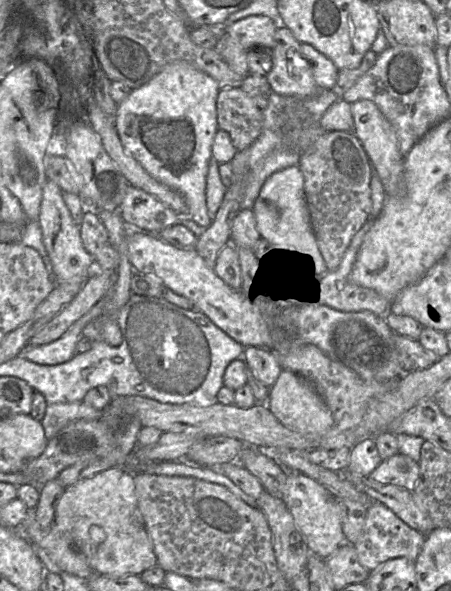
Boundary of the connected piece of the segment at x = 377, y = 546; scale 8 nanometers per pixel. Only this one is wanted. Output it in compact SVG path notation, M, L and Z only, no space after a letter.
M374 501L368 507L361 535L352 545L357 551L359 562L371 572L379 564L392 558L405 557L416 561L425 537L426 535L411 528L387 506Z

